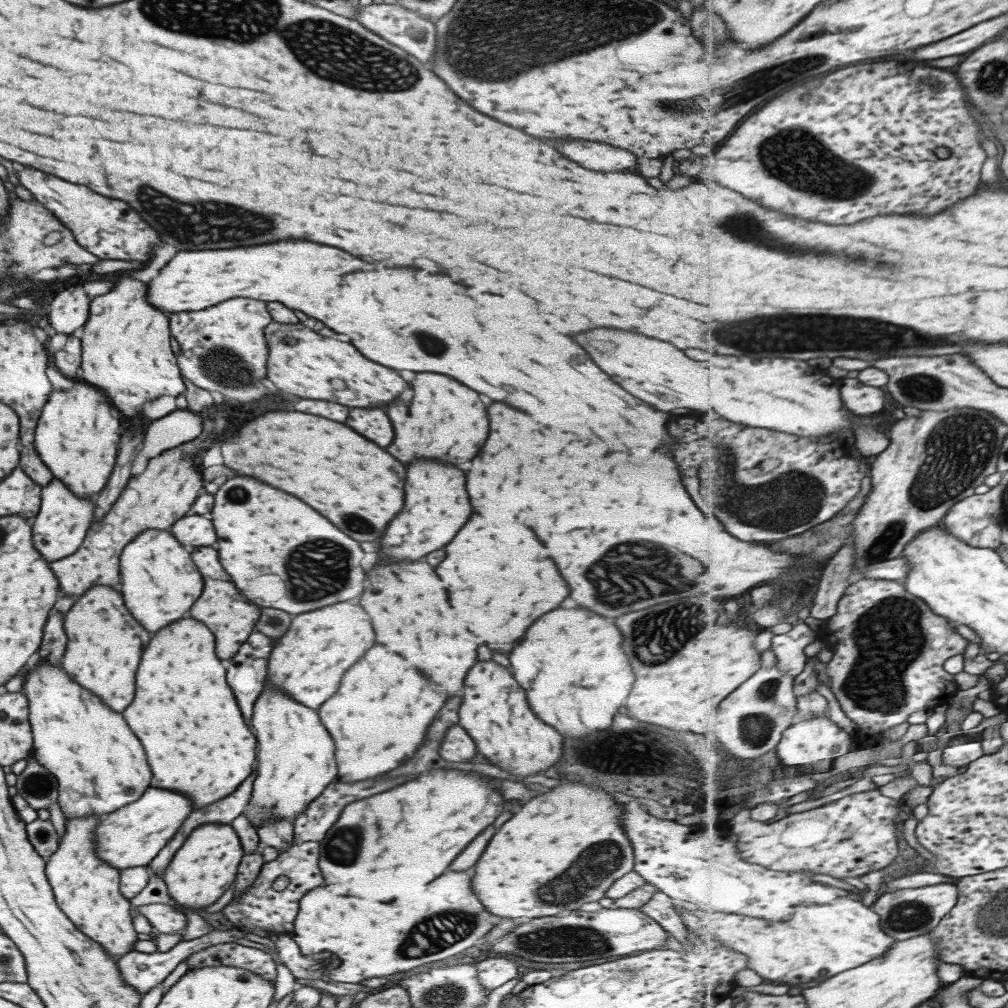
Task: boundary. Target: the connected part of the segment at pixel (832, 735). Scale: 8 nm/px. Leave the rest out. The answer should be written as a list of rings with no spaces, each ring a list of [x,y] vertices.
[[[825,713],[822,717],[799,721],[785,730],[781,742],[776,749],[785,768],[790,771],[799,771],[802,773],[827,772],[834,766],[834,760],[845,756],[855,743],[850,732],[847,732],[841,725],[834,720],[829,720]]]

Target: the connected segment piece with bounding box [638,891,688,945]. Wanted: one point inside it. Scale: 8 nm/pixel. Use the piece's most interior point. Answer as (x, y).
(659, 908)

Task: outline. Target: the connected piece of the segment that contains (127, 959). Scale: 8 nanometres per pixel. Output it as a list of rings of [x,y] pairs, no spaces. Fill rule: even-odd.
[[[232,928],[225,931],[212,930],[209,933],[195,938],[195,940],[180,941],[175,944],[173,948],[167,952],[153,952],[153,954],[143,954],[143,952],[136,952],[132,950],[127,952],[125,956],[116,959],[116,965],[119,969],[119,974],[125,984],[132,986],[137,992],[143,996],[148,990],[155,988],[155,984],[159,984],[172,970],[179,964],[179,962],[187,959],[193,953],[204,950],[209,946],[234,942],[240,938],[245,938],[245,933],[253,933],[256,936],[268,938],[272,933],[270,930],[263,930],[262,928]]]

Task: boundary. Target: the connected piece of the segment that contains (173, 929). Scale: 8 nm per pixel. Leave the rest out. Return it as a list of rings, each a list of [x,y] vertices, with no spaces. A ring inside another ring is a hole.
[[[166,905],[137,906],[135,910],[149,921],[149,925],[163,934],[176,934],[184,930],[186,925],[185,914]]]

